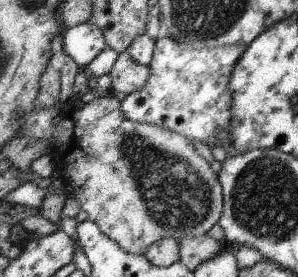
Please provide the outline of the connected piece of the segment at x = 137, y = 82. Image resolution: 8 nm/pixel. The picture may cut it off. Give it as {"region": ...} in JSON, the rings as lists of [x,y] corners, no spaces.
{"region":[[[127,51],[118,54],[111,69],[112,94],[118,97],[139,92],[147,86],[151,68],[135,62]]]}

